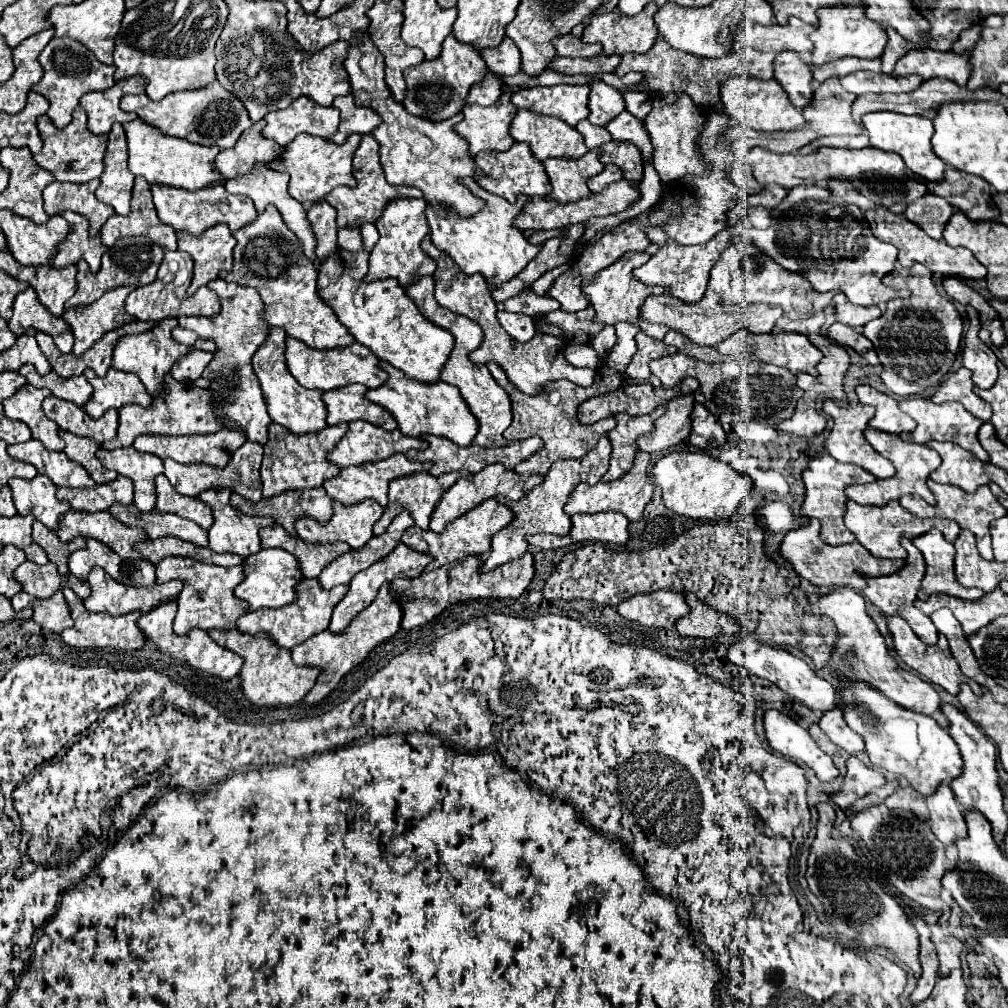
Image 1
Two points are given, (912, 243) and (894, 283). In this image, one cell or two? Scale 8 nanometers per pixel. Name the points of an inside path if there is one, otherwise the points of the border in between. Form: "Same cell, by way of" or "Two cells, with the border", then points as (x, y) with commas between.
Two cells, with the border (897, 264), (910, 268), (914, 263), (921, 263), (928, 267), (935, 276)

